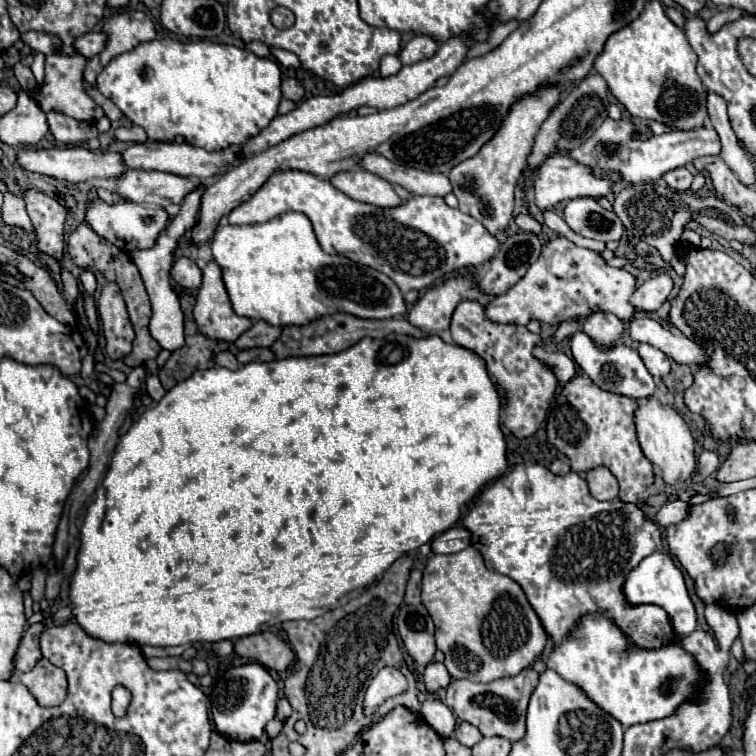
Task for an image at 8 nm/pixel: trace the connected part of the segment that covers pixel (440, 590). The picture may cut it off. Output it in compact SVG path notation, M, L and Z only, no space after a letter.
M474 547L428 559L422 575L422 605L436 625L436 647L444 653L444 665L454 679L488 683L518 675L534 663L548 641L522 587L506 575L488 571Z

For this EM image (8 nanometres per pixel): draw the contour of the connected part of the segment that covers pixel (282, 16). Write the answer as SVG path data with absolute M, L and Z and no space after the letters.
M276 7L276 9L272 11L272 23L274 23L274 27L278 27L278 29L288 29L288 27L292 27L292 23L294 23L294 15L292 15L292 11L288 11L286 7Z

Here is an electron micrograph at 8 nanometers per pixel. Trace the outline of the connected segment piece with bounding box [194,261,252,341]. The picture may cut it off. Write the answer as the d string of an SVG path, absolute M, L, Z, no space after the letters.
M214 261L202 269L202 285L196 295L194 321L202 335L222 341L236 341L252 325L248 317L238 317L234 313L222 283L222 271Z

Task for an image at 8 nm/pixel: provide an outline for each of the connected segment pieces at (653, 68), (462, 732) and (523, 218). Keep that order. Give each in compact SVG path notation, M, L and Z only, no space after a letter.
M648 1L638 19L634 19L630 25L622 27L620 31L608 37L602 55L598 55L594 63L594 69L606 79L612 95L628 109L632 117L658 121L678 131L690 131L702 127L708 119L706 89L696 73L696 53L692 51L684 31L666 17L664 7L658 1Z
M460 723L456 727L456 731L454 731L454 737L466 747L472 747L472 745L476 745L482 739L480 731L476 727L472 727L472 723Z
M519 214L515 217L515 222L523 231L530 231L534 235L540 235L542 233L542 223L538 223L536 219L532 219L530 214Z

